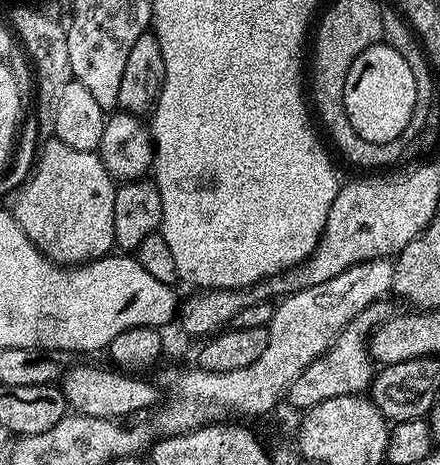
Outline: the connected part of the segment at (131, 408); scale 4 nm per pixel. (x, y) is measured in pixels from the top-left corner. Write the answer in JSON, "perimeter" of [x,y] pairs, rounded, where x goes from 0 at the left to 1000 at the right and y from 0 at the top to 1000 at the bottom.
{"perimeter":[[[173,785],[150,794],[148,809],[134,822],[139,847],[148,852],[150,873],[168,890],[255,905],[284,901],[275,897],[293,897],[300,888],[320,888],[327,880],[343,877],[341,882],[345,882],[359,869],[357,837],[339,819],[291,811],[284,804],[291,800],[268,798],[257,789],[234,794],[225,785]]]}

